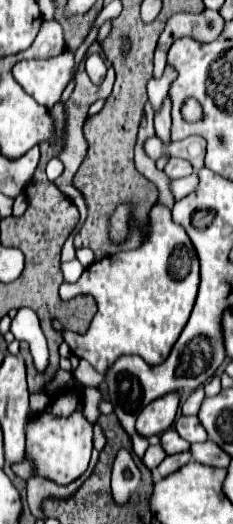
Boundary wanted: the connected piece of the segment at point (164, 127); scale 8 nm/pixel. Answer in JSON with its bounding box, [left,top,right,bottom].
[154,96,172,144]

